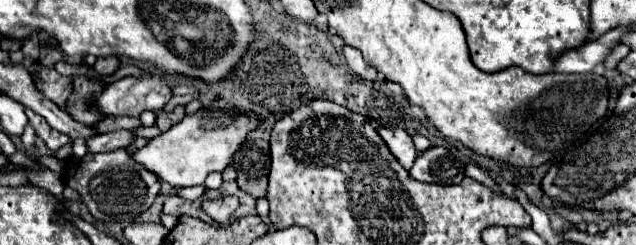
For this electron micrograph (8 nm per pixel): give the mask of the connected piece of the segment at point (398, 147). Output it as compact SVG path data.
M381 127L379 129L379 135L383 137L383 141L387 143L389 151L393 153L393 157L401 163L403 169L409 169L417 157L417 151L413 147L413 141L411 137L407 135L407 131L403 129L387 129L387 127Z

